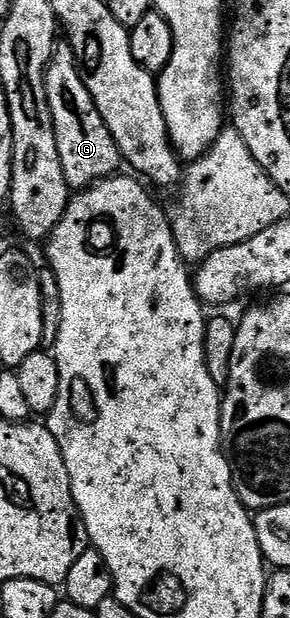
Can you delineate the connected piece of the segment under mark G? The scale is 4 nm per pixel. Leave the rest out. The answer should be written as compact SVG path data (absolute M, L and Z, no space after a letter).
M71 44L57 45L48 62L48 71L44 73L46 80L46 96L50 104L50 116L54 120L54 136L58 140L58 156L62 160L62 172L66 172L66 180L73 191L80 192L85 188L113 177L122 166L120 149L114 144L114 136L110 136L110 128L106 128L106 120L102 120L102 112L94 104L94 96L90 96L90 88L86 88L84 75L80 69L80 61Z

